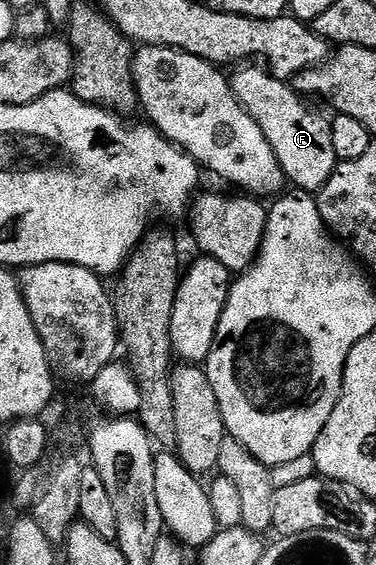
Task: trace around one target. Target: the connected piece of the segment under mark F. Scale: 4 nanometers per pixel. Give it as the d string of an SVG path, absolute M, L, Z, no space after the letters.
M241 65L231 75L233 95L247 109L247 113L263 129L267 145L275 149L275 157L283 169L286 180L298 192L316 193L327 185L331 173L339 162L335 145L331 145L331 122L308 107L306 100L293 90L286 80L276 79L261 65Z

